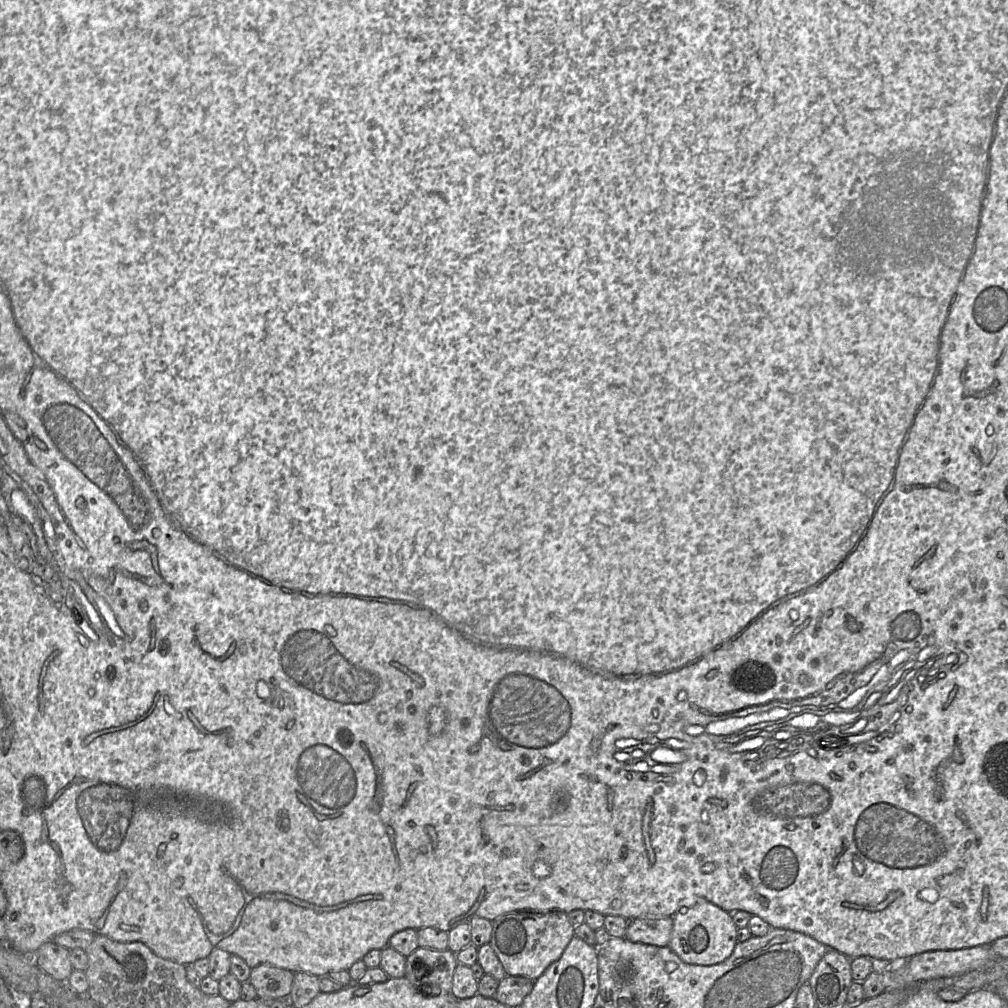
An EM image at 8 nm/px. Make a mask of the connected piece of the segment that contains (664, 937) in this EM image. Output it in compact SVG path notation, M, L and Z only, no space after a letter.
M673 917L636 918L628 920L625 938L634 943L669 946Z

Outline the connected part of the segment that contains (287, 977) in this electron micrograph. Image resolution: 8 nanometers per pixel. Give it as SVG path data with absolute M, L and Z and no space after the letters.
M259 965L251 969L249 978L258 998L265 1001L288 999L294 982L294 973L272 965Z

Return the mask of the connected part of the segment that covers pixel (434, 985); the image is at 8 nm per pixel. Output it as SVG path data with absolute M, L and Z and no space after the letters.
M419 946L406 957L405 977L426 996L449 995L457 964L456 953L449 949Z

